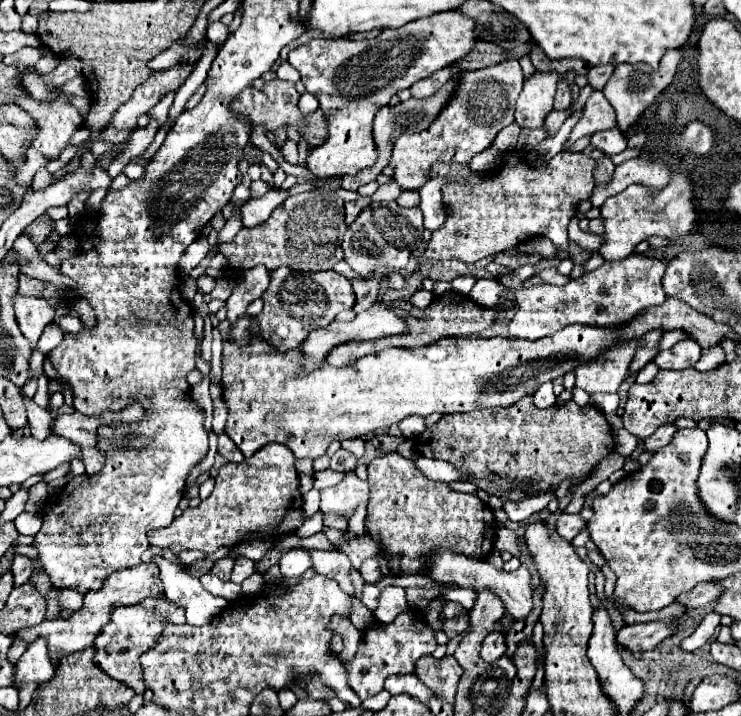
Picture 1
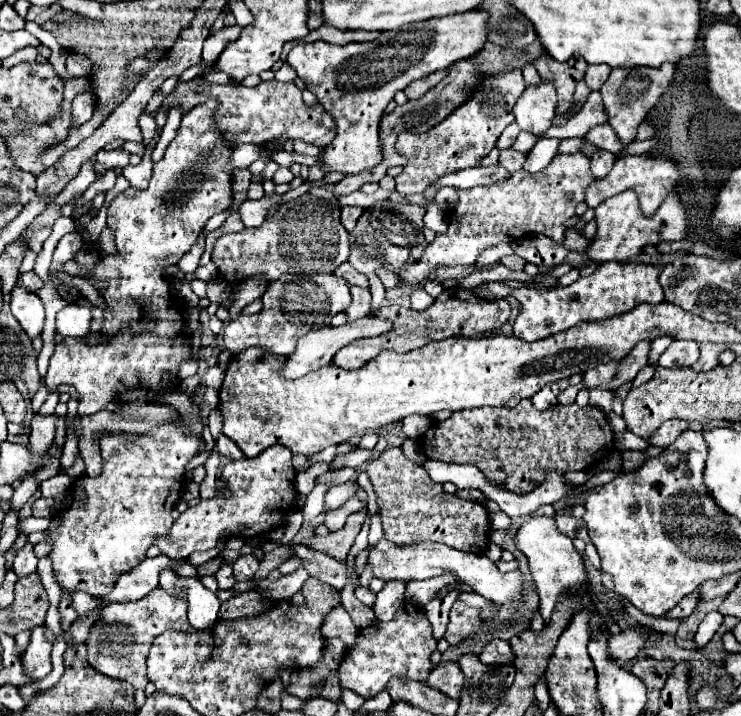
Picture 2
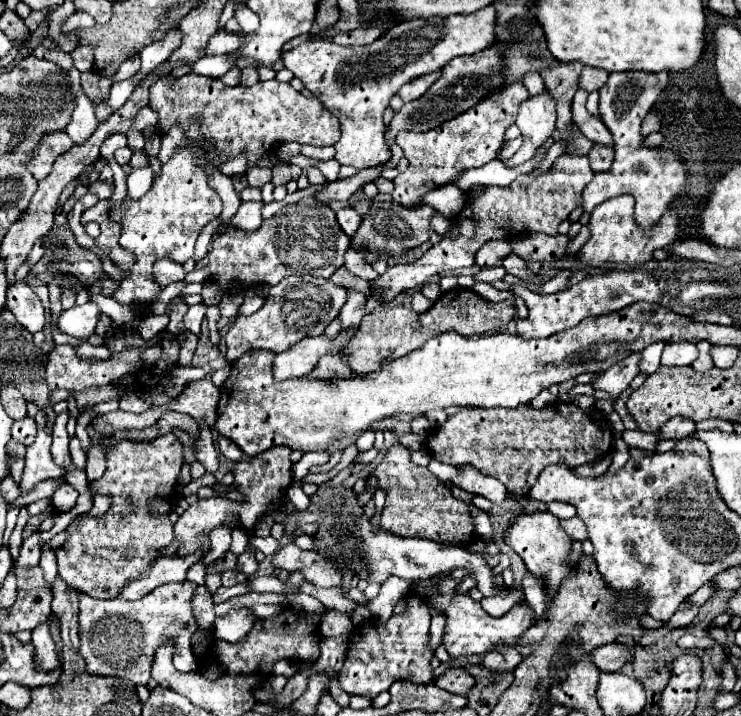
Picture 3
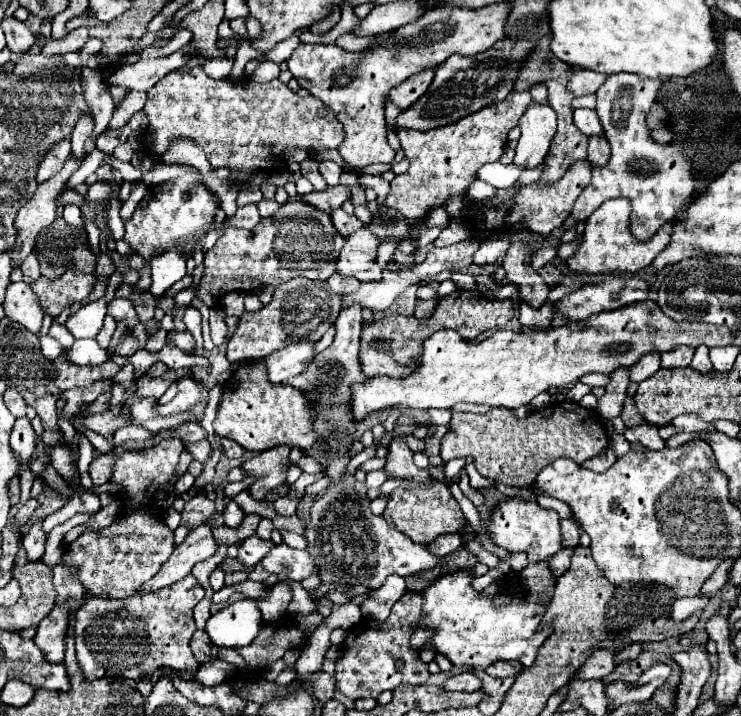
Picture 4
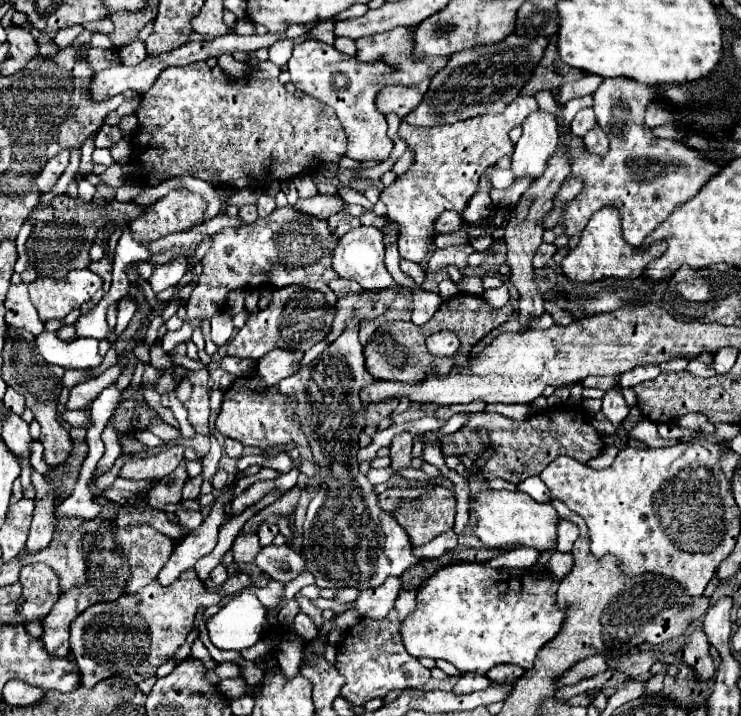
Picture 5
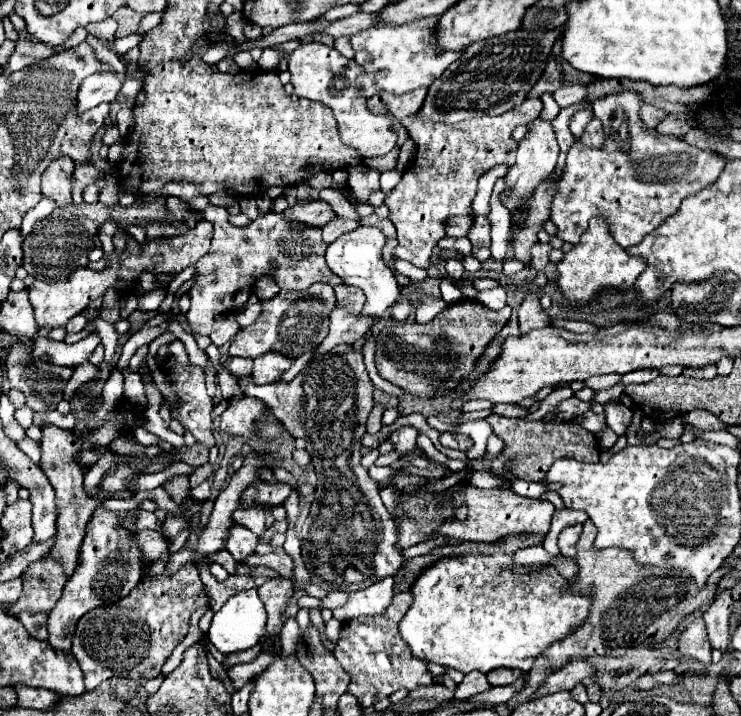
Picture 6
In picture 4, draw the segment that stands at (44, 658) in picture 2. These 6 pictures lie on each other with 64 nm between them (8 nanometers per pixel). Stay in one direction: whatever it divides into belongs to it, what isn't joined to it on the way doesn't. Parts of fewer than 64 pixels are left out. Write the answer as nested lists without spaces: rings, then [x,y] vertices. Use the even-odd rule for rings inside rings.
[[[68,600],[64,606],[54,606],[54,610],[36,628],[36,646],[44,652],[44,656],[48,656],[48,660],[52,660],[52,664],[64,660],[64,634],[68,628],[68,614],[80,604],[82,602]]]

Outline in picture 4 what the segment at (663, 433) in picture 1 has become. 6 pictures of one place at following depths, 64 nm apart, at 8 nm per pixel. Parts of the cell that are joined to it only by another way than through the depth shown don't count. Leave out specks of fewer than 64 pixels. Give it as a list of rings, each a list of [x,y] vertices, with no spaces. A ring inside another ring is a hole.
[[[692,414],[676,416],[672,424],[674,424],[676,432],[690,432],[690,434],[692,432],[700,432],[700,430],[714,430],[714,426],[710,422],[704,422],[698,416],[692,416]]]

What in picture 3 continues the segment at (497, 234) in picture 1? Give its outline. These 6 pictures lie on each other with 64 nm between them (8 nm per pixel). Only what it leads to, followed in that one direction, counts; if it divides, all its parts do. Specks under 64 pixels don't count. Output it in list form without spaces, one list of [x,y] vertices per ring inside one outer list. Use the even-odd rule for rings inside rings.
[[[563,154],[554,160],[548,172],[538,176],[522,174],[510,186],[486,186],[480,194],[466,194],[462,212],[456,222],[462,222],[456,234],[444,236],[438,244],[422,254],[422,258],[410,264],[396,264],[388,268],[376,282],[370,282],[371,296],[382,296],[384,302],[396,298],[402,290],[422,286],[430,276],[442,270],[456,270],[474,264],[476,252],[490,240],[514,240],[524,232],[542,232],[548,236],[558,236],[558,226],[570,216],[570,212],[580,204],[584,186],[594,178],[594,172],[586,156]]]

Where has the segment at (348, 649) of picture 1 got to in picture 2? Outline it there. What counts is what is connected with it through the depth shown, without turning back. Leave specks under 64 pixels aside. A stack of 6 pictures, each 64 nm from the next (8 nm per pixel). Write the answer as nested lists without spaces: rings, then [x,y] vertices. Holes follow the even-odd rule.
[[[334,608],[328,618],[322,624],[322,630],[326,634],[338,634],[338,638],[352,648],[352,644],[356,644],[356,636],[358,636],[358,628],[354,626],[352,618],[348,616],[348,612],[344,608]]]

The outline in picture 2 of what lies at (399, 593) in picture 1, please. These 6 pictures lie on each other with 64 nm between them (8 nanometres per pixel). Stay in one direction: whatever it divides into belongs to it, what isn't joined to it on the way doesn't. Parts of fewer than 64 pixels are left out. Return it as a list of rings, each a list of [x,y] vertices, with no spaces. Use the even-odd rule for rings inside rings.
[[[392,580],[392,582],[386,582],[386,586],[376,594],[374,612],[380,622],[392,620],[392,616],[400,608],[400,604],[404,604],[404,588],[406,586],[402,582]]]

